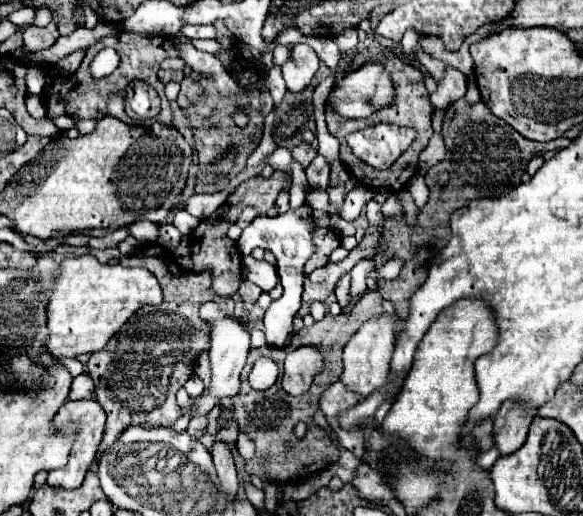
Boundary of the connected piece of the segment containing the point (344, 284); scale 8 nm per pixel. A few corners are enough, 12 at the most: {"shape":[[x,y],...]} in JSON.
{"shape":[[344,273],[336,285],[338,303],[344,307],[350,297],[350,273]]}

